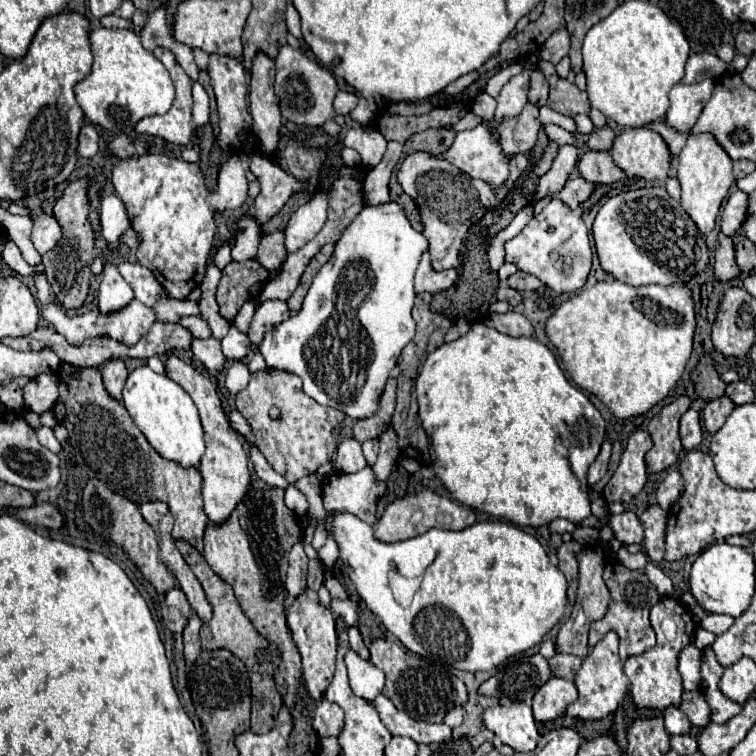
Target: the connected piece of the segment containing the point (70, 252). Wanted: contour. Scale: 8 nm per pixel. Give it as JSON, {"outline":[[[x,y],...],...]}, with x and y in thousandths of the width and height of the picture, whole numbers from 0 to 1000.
{"outline":[[[102,238],[94,241],[83,259],[75,265],[70,283],[78,291],[78,296],[83,299],[83,315],[75,323],[73,331],[57,336],[57,352],[60,352],[60,365],[70,381],[73,397],[83,405],[83,407],[107,407],[112,394],[115,394],[115,384],[118,384],[118,368],[120,368],[120,357],[118,349],[126,341],[126,310],[123,302],[115,291],[118,283],[118,270],[115,270],[115,246],[118,238]]]}

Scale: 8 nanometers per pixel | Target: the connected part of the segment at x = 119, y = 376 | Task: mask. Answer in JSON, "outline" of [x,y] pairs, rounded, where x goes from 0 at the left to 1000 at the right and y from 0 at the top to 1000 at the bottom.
{"outline":[[[144,476],[134,484],[134,495],[136,495],[136,508],[142,513],[142,519],[160,529],[160,516],[163,516],[163,508],[168,503],[168,487],[163,481],[163,476]]]}

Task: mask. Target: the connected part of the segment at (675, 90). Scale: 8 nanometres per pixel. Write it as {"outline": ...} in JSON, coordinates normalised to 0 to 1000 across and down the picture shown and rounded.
{"outline":[[[930,103],[922,111],[893,111],[885,122],[888,140],[882,146],[882,164],[903,177],[911,177],[911,172],[919,167],[930,140],[940,130],[943,122],[943,106]]]}

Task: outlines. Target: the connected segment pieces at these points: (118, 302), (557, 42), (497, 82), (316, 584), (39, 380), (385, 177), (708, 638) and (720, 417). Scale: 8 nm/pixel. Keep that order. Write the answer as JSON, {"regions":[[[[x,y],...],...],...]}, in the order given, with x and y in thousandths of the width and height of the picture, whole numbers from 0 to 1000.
{"regions":[[[[139,344],[136,370],[131,378],[131,407],[134,413],[149,413],[168,405],[176,397],[176,384],[157,362],[155,352]]],[[[747,37],[737,40],[716,61],[716,77],[724,79],[724,82],[729,82],[729,85],[737,85],[745,74],[753,71],[753,58],[755,58],[753,42]]],[[[679,85],[679,87],[671,87],[668,93],[660,93],[660,95],[644,108],[642,122],[649,124],[649,127],[657,127],[660,119],[663,119],[663,114],[665,114],[676,101],[681,101],[681,98],[687,98],[687,95],[689,95],[689,85]]],[[[422,738],[409,741],[409,759],[406,759],[406,775],[414,780],[422,780],[427,772],[427,746]]],[[[54,495],[54,497],[44,500],[30,513],[33,540],[41,545],[49,545],[49,548],[67,542],[75,529],[75,511],[78,511],[75,495]]],[[[515,188],[515,196],[507,212],[485,228],[483,249],[480,249],[485,270],[507,270],[515,265],[515,235],[517,235],[522,217],[530,209],[530,201],[533,201],[530,188]]],[[[925,831],[925,833],[919,836],[919,847],[917,847],[917,852],[919,852],[919,854],[925,854],[925,857],[930,860],[930,857],[940,854],[940,852],[943,852],[943,847],[946,847],[946,841],[943,841],[940,836],[935,836],[935,833]]],[[[951,524],[946,529],[938,529],[935,537],[930,540],[930,561],[933,561],[935,571],[946,574],[959,561],[959,556],[970,545],[970,540],[972,540],[972,534],[964,524]]]]}

